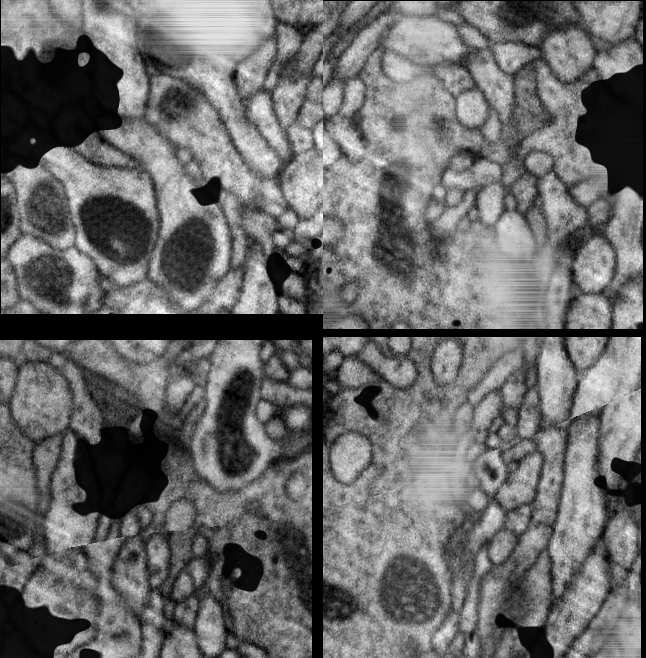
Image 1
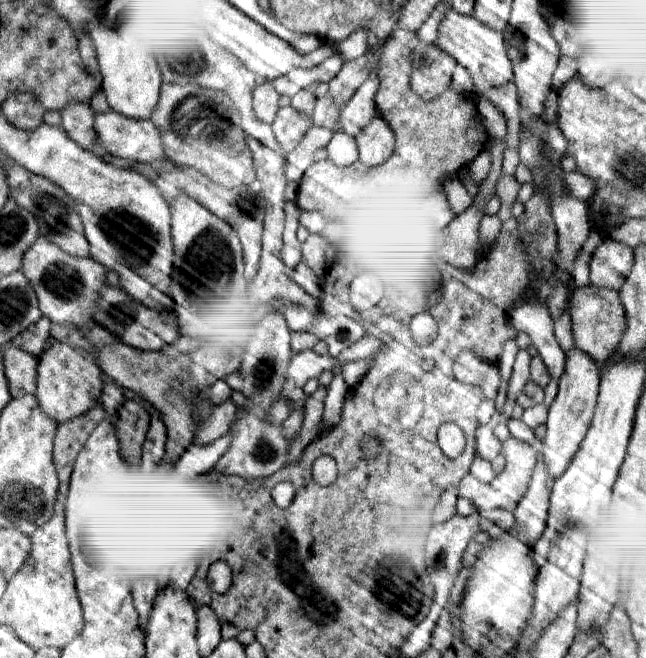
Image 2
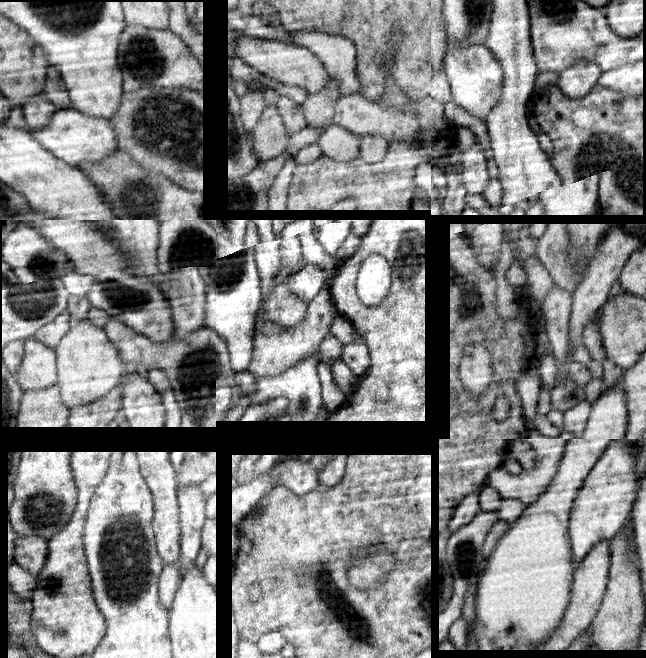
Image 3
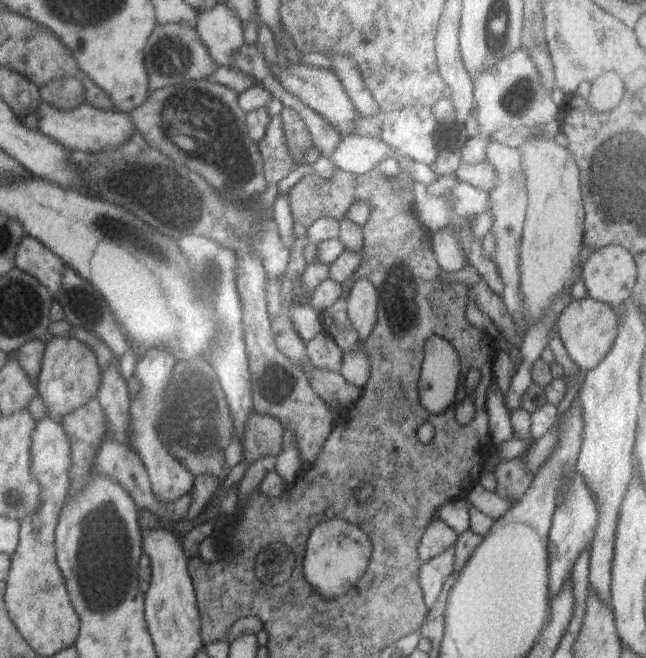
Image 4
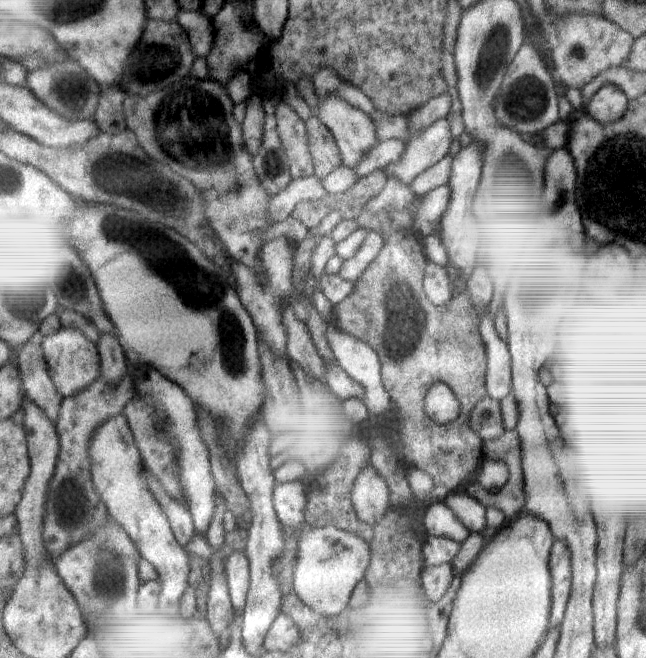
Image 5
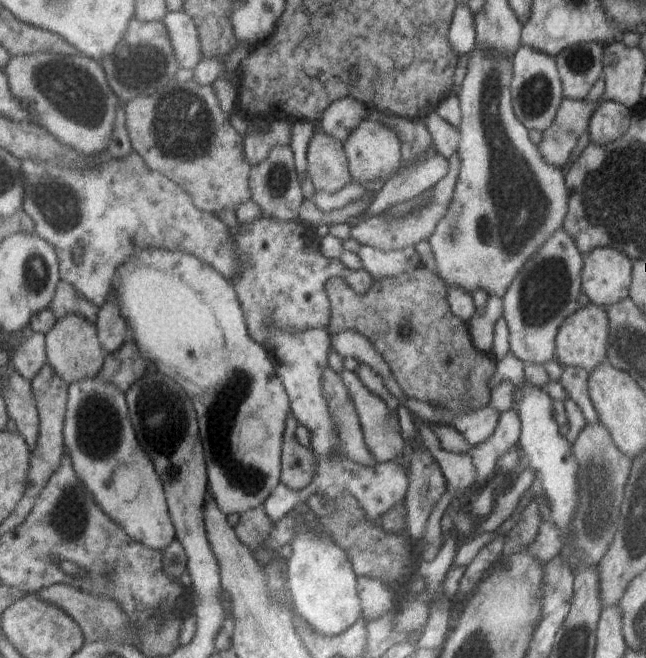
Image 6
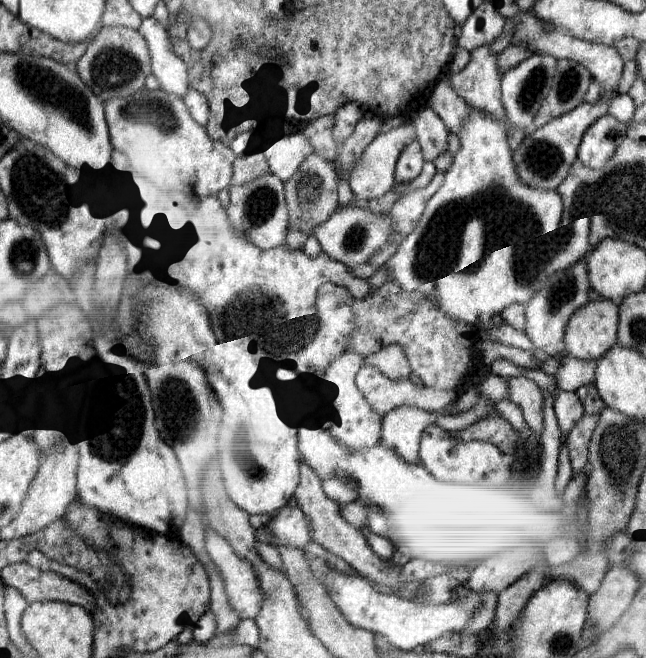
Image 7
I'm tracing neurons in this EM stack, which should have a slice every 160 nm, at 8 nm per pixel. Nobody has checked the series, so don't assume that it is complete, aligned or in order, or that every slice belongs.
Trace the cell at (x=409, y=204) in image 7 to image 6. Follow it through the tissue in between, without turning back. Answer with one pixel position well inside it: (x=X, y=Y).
(x=380, y=232)

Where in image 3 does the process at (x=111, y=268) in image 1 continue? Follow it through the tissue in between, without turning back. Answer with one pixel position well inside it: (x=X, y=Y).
(x=50, y=186)

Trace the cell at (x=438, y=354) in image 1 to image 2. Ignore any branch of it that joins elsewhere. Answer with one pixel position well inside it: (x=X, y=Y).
(x=469, y=369)

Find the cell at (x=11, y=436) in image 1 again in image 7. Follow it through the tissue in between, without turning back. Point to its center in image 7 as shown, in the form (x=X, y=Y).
(x=15, y=464)

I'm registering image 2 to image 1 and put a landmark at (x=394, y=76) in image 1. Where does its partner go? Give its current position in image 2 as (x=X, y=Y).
(x=415, y=70)

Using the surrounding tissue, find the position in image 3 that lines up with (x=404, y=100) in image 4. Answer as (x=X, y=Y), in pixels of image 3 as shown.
(x=398, y=93)

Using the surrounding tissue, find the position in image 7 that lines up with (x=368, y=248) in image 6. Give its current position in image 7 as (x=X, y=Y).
(x=352, y=253)

